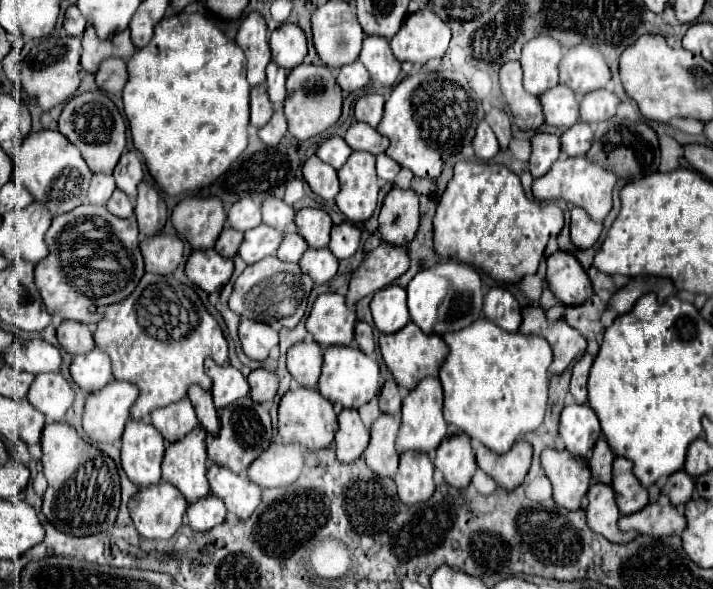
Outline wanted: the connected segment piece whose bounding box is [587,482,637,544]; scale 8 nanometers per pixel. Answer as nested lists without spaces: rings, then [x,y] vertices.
[[[593,484],[587,492],[589,498],[589,506],[587,506],[587,524],[593,532],[605,536],[609,542],[615,544],[627,544],[631,542],[631,538],[635,538],[637,534],[633,530],[623,532],[617,526],[619,520],[619,508],[615,502],[615,492],[611,486],[603,486],[603,484]]]

